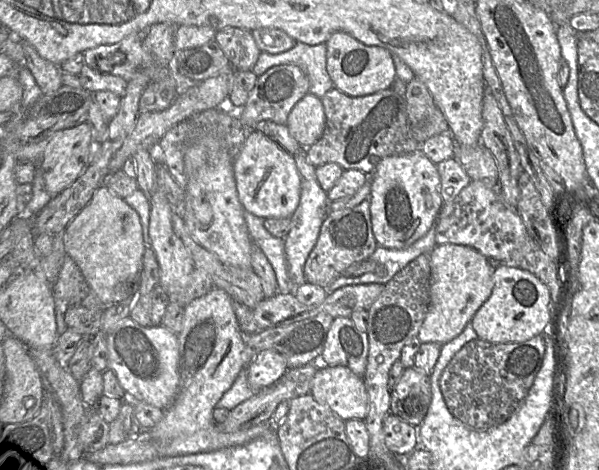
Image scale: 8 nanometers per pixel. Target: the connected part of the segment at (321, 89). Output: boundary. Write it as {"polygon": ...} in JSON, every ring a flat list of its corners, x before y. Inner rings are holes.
{"polygon":[[296,42,288,51,270,54,261,52,251,71,260,76,273,66,293,64,298,66,309,80,309,93,322,99,334,87,326,68,326,43,308,45]]}

